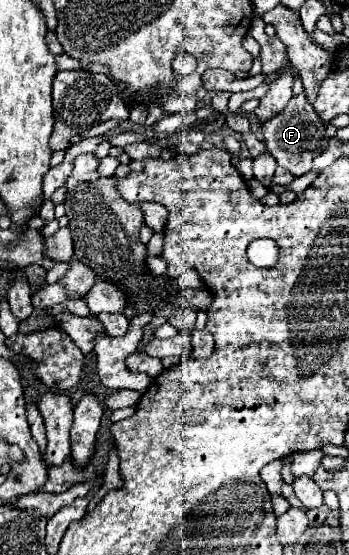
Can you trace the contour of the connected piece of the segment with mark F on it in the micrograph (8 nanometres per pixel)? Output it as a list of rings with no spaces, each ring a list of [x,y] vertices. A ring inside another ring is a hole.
[[[305,94],[291,98],[287,108],[283,108],[283,112],[279,112],[271,120],[263,122],[261,130],[263,130],[267,150],[273,154],[277,164],[287,168],[295,178],[309,172],[313,158],[317,154],[321,154],[329,144],[329,140],[325,136],[325,128],[323,128],[323,124],[319,124],[319,118],[315,116],[313,106],[309,106]]]

